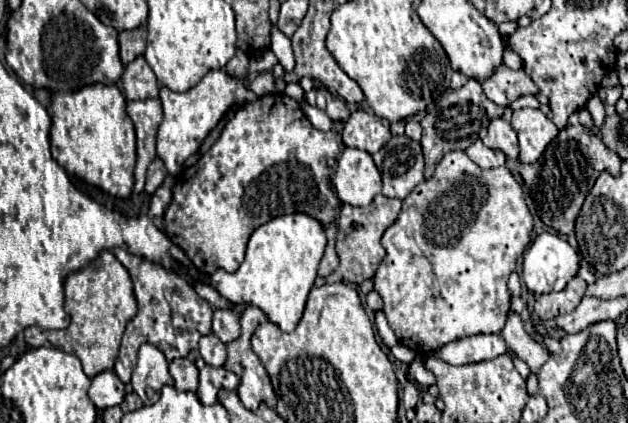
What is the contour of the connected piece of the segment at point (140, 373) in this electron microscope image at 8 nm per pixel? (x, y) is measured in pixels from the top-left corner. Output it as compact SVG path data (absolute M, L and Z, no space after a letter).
M143 343L137 355L137 365L133 369L133 379L131 385L135 393L143 399L145 405L151 405L155 402L149 402L147 399L148 390L159 392L163 385L173 385L173 377L169 373L169 363L166 357L155 345Z

